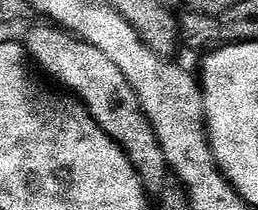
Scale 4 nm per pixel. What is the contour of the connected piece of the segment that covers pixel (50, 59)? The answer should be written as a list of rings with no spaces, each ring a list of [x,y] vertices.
[[[41,24],[45,26],[35,27],[27,36],[23,38],[23,45],[32,61],[37,62],[58,82],[58,87],[64,88],[77,101],[83,103],[89,110],[89,114],[127,152],[131,164],[139,172],[139,176],[145,181],[145,189],[150,192],[160,191],[165,185],[167,177],[167,167],[163,148],[155,136],[155,128],[147,120],[131,84],[91,44],[87,44],[82,38],[75,38],[68,31],[58,27]]]

